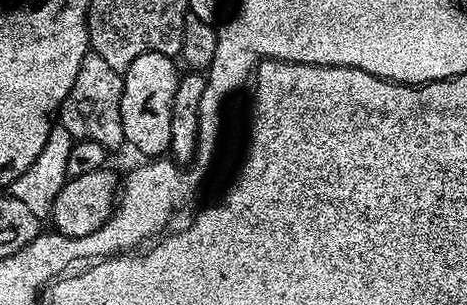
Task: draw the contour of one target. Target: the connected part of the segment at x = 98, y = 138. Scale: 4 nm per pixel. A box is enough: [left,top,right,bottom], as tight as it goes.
[60,54,126,150]

